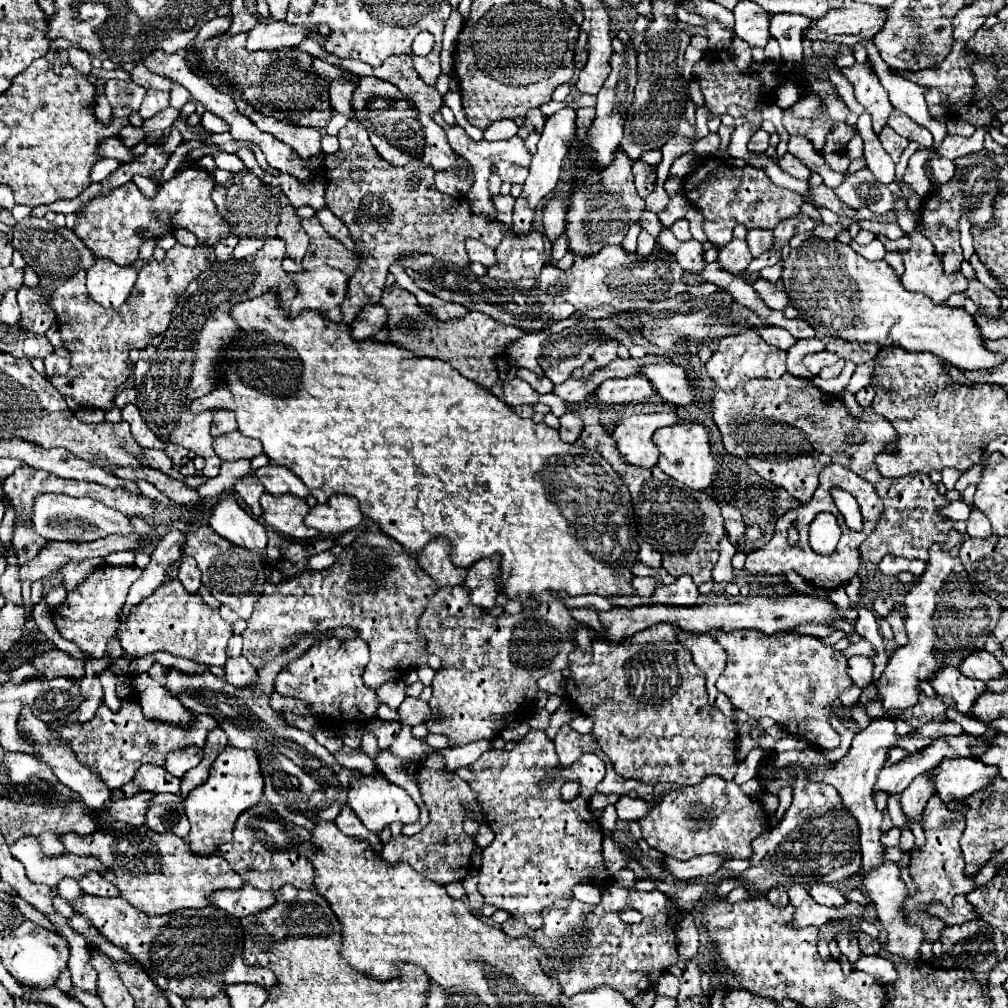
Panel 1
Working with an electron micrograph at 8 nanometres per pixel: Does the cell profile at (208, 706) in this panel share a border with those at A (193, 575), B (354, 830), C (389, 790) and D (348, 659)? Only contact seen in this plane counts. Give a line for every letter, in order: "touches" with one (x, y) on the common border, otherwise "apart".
A: apart
B: touches (340, 811)
C: touches (349, 785)
D: touches (290, 663)

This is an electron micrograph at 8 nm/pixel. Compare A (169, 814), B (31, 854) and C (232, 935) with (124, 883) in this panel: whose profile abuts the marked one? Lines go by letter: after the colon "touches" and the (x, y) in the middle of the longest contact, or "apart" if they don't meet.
A: touches (165, 833)
B: touches (89, 856)
C: touches (159, 914)

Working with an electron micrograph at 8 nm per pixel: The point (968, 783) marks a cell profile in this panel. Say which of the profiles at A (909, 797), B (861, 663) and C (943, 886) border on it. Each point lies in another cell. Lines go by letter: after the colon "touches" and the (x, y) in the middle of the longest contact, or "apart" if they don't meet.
A: touches (933, 783)
B: apart
C: touches (939, 798)

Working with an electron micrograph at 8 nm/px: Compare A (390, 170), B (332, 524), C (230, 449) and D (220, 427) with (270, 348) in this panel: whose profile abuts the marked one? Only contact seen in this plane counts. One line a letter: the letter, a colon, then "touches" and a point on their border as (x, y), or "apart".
A: touches (334, 320)
B: touches (346, 494)
C: touches (252, 438)
D: touches (231, 411)

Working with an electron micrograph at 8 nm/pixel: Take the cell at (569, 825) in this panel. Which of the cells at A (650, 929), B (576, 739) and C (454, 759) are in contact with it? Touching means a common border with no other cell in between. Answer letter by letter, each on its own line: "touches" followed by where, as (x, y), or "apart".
A: touches (528, 925)
B: touches (579, 758)
C: touches (473, 762)

